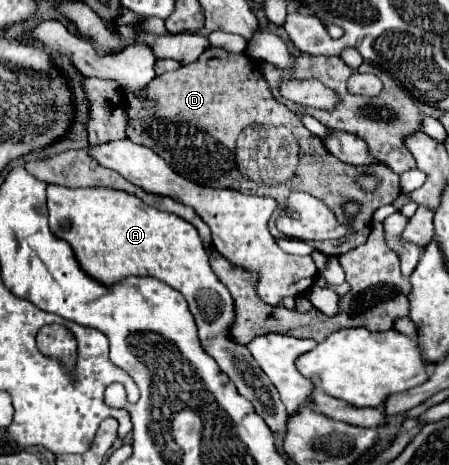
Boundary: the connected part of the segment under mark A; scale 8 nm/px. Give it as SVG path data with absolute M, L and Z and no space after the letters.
M59 185L47 187L49 229L55 237L67 241L77 257L79 267L105 287L121 283L125 277L155 277L169 287L177 289L189 303L189 311L195 317L201 347L211 355L219 369L229 375L239 393L247 397L255 411L263 417L273 433L283 435L287 431L287 411L279 399L277 389L267 375L259 369L249 349L231 343L227 333L235 323L233 297L227 287L215 277L209 265L209 253L205 251L197 229L179 215L159 211L145 205L135 195L105 189L67 189Z

